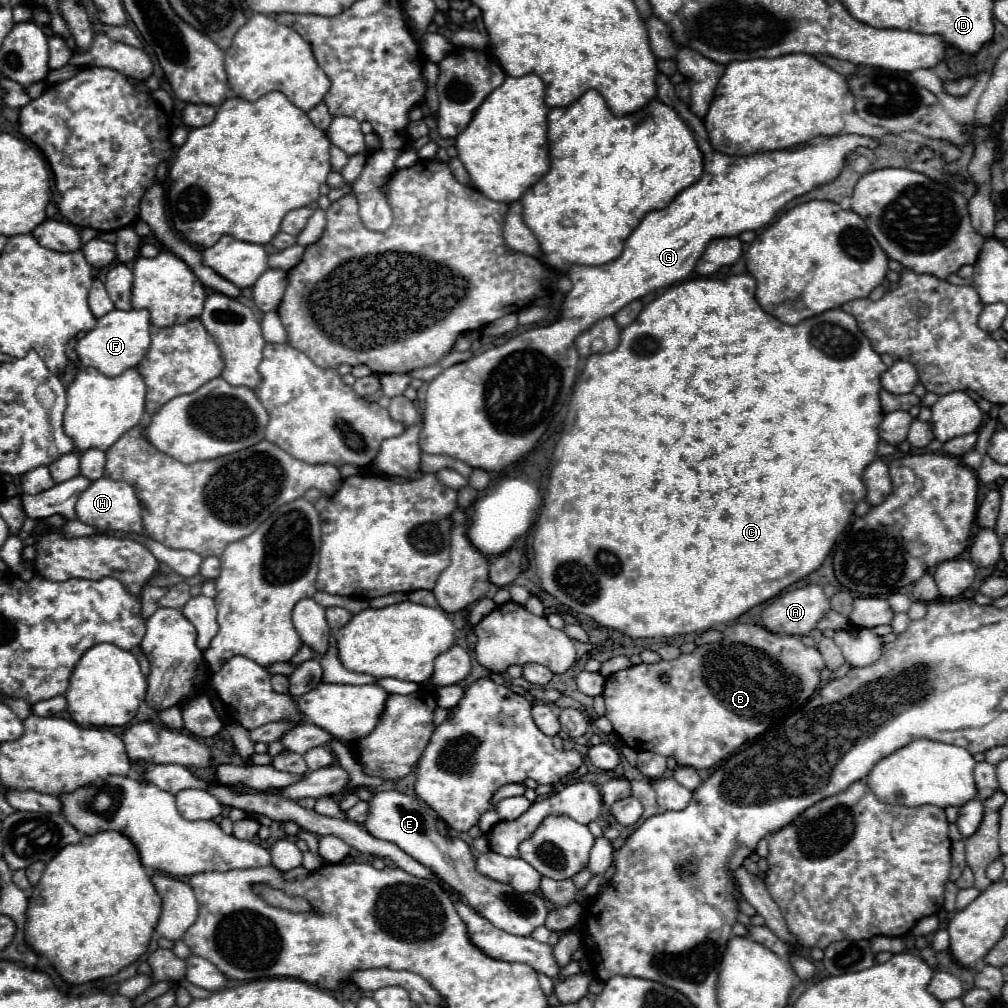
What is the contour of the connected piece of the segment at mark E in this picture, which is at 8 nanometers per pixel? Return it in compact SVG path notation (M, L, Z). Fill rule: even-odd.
M390 790L390 792L376 792L372 796L372 800L368 802L368 806L370 806L370 810L368 810L368 818L364 822L364 828L374 838L394 842L396 846L406 850L406 854L410 854L412 858L416 858L424 866L430 866L440 876L440 880L444 884L458 890L460 896L480 916L490 920L496 928L516 934L516 936L530 936L534 928L544 924L544 920L548 916L548 910L544 906L544 898L538 894L524 894L522 896L522 894L510 890L510 886L506 886L506 884L490 882L488 878L482 878L476 872L470 846L460 838L452 838L452 842L450 842L444 836L440 836L440 832L436 828L434 812L424 802L420 802L418 798L410 798L404 792Z

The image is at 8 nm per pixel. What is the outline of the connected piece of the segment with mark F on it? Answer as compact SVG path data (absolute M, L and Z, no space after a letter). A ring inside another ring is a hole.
M112 310L106 316L102 316L102 324L98 324L94 330L90 330L84 338L76 344L76 354L82 366L92 366L100 374L114 378L120 376L124 370L136 368L140 360L146 356L146 350L150 346L150 318L148 310Z

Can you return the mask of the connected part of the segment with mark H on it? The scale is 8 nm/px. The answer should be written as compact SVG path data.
M98 478L94 480L78 498L76 502L76 514L78 520L90 526L96 526L100 532L104 530L124 530L124 532L138 532L144 534L142 530L142 520L140 520L140 502L134 492L134 488L126 482L116 482L110 478Z

